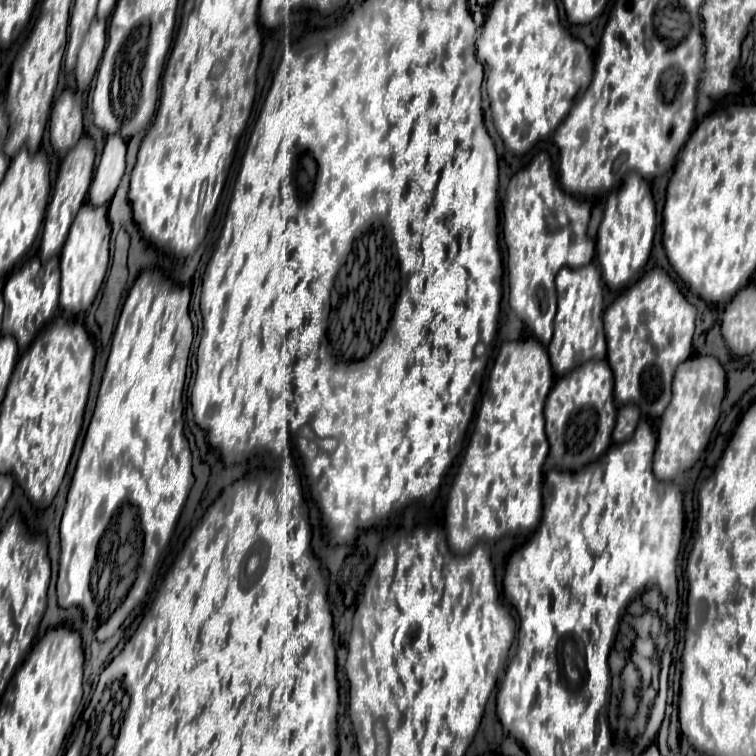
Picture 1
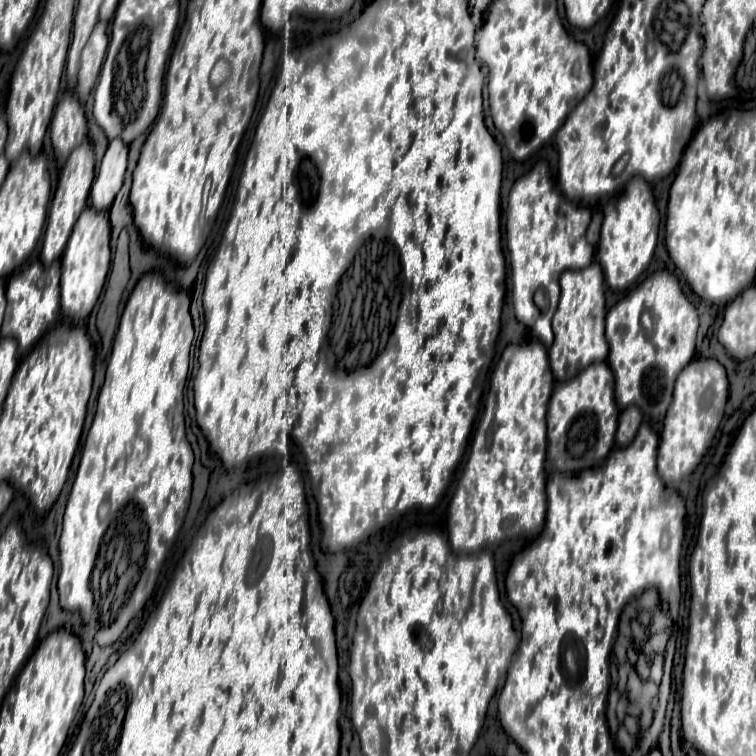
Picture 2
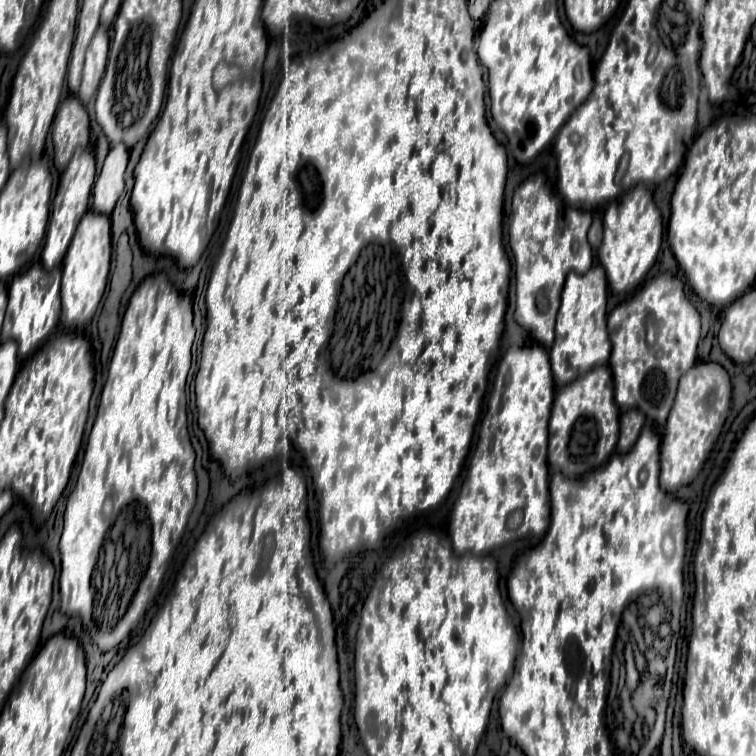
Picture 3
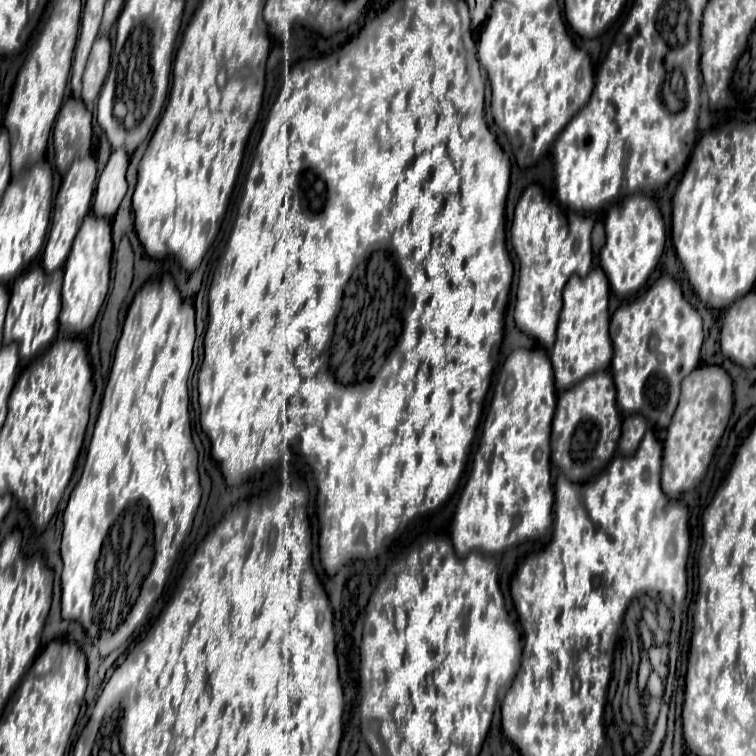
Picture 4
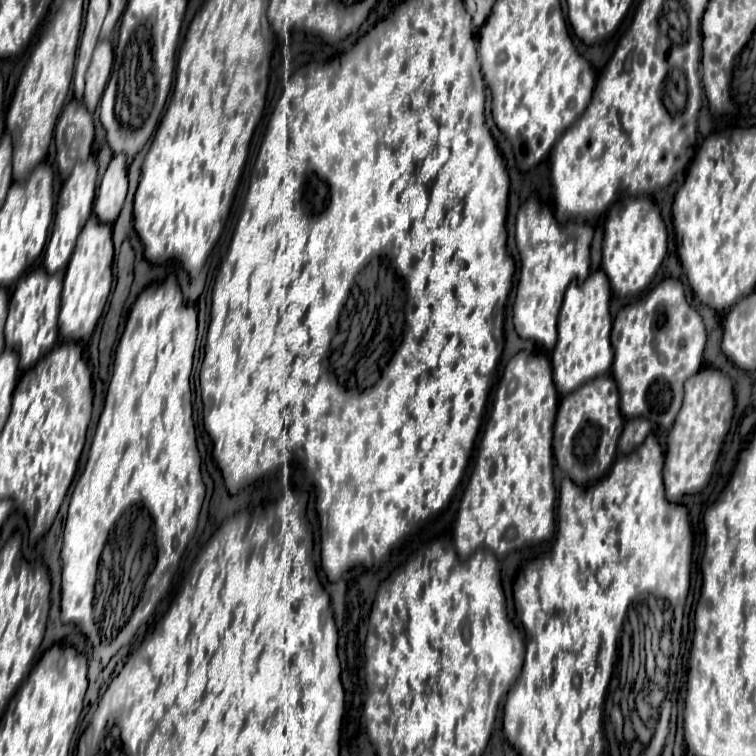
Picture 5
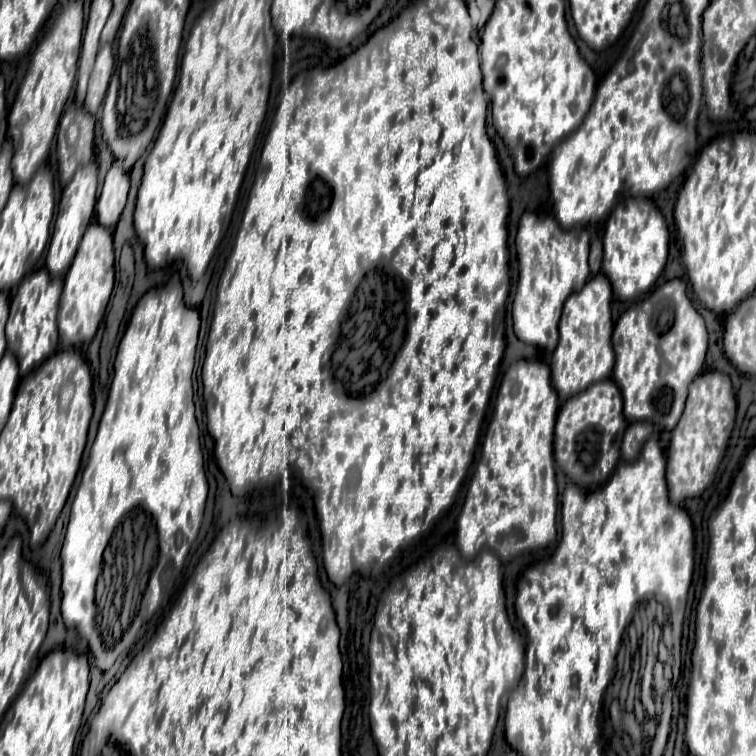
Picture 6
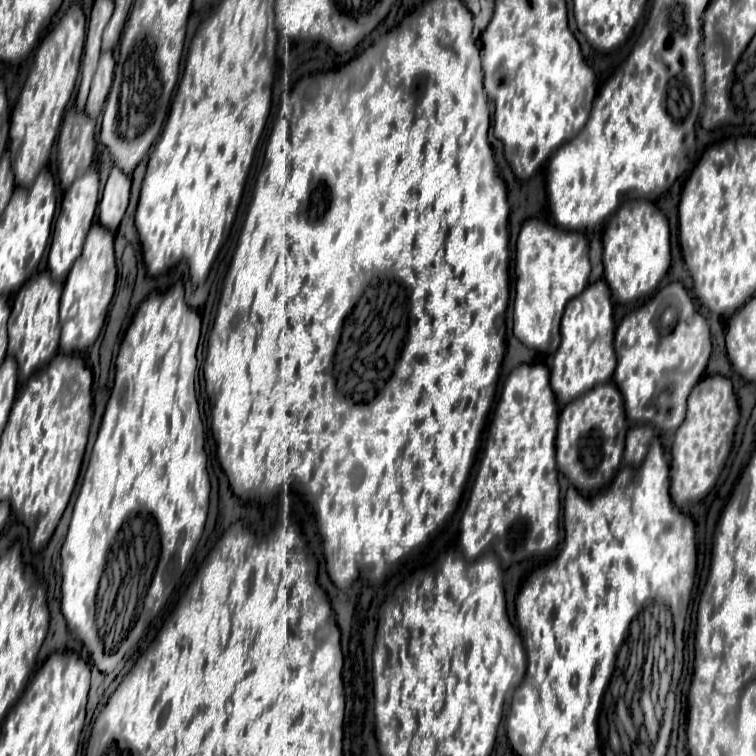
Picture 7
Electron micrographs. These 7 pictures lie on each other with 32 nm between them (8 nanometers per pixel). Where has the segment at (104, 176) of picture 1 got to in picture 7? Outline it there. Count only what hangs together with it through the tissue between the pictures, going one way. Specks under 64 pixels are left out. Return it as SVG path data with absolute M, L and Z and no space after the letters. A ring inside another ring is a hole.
M112 168L104 186L102 200L98 204L98 222L116 232L130 198L130 176L126 176L120 168Z

